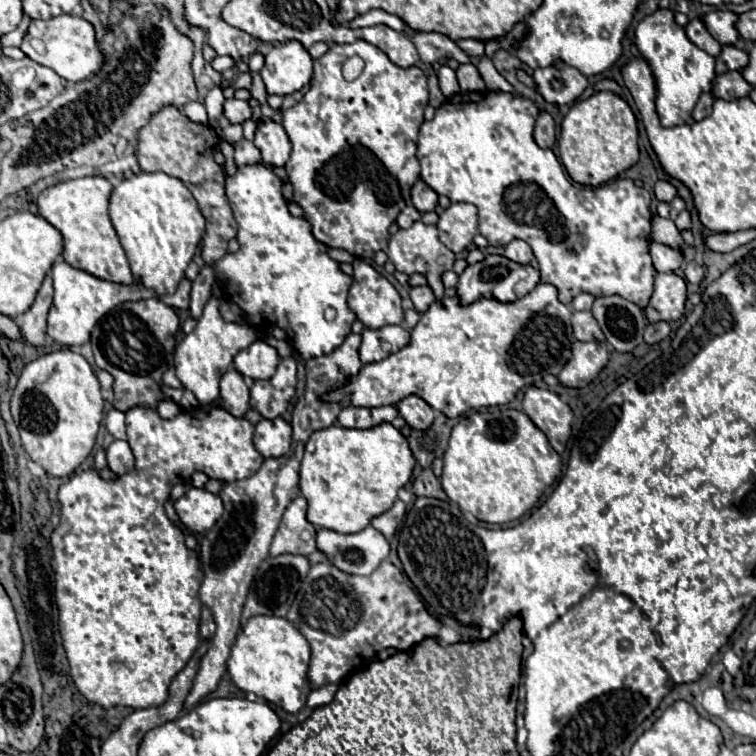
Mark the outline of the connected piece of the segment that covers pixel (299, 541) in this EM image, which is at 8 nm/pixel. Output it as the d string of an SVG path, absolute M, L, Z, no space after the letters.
M303 495L295 497L285 509L281 525L271 543L271 557L281 553L293 555L311 555L315 551L315 529L305 519L307 501Z

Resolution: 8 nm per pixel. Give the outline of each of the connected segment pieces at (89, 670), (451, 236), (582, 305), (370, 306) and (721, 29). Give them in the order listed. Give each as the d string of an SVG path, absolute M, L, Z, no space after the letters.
M135 405L125 415L127 415L127 435L129 435L127 441L129 441L131 449L135 449L135 469L131 473L125 473L125 475L113 477L113 479L103 479L95 469L75 471L73 477L59 487L57 497L61 503L61 523L51 533L51 547L53 547L51 565L53 565L53 573L55 573L55 603L59 609L59 633L61 633L63 649L65 649L67 661L69 661L69 667L71 667L73 683L77 685L77 689L81 691L81 695L87 701L97 703L101 707L123 705L123 707L133 707L133 709L145 709L145 707L157 707L157 705L161 705L161 701L165 701L171 679L187 665L187 661L191 659L193 651L199 645L199 617L201 617L199 587L203 581L203 573L201 573L201 565L199 565L199 555L185 547L183 531L177 525L173 525L169 521L169 517L165 515L165 501L169 499L169 491L171 491L173 483L179 481L179 477L193 475L195 471L203 471L207 477L219 479L225 483L247 479L253 473L257 473L257 469L263 463L263 457L253 447L253 429L255 427L247 419L233 417L231 413L225 413L225 409L219 409L213 405L209 409L181 411L173 419L163 419L157 415L155 409L149 409L143 405Z
M453 203L437 221L441 243L453 253L463 253L477 235L477 207Z
M581 293L581 295L577 295L577 297L573 299L573 309L577 309L577 311L589 311L591 305L593 305L593 301L595 301L593 295Z
M353 259L353 285L349 289L347 305L357 315L357 319L367 329L381 329L385 325L399 325L403 321L403 309L401 309L401 297L397 289L381 275L377 273L367 261Z
M711 11L703 17L709 33L721 43L721 45L735 45L739 39L737 33L737 15L731 11Z

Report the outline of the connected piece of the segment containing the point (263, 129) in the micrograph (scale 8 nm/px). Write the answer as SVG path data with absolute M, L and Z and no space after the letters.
M261 119L253 141L255 141L257 149L261 151L265 165L283 167L287 163L291 143L287 139L287 133L285 133L283 125L267 121L267 119Z

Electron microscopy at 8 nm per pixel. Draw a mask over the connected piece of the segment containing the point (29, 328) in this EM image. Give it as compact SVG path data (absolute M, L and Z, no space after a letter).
M47 275L43 279L41 289L37 291L35 303L21 315L21 333L25 337L27 343L41 347L45 345L45 337L47 337L47 313L49 307L53 303L53 283L51 283L51 275Z

